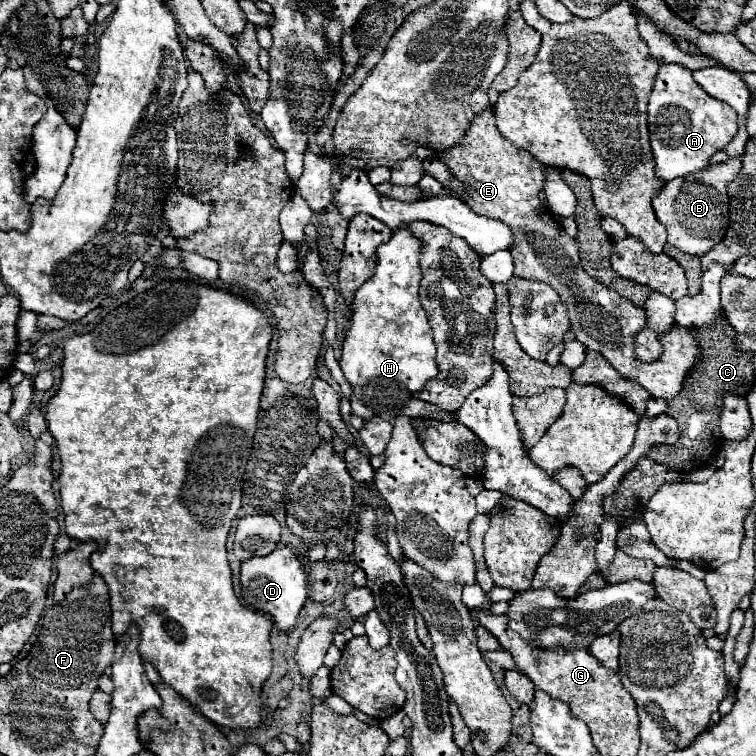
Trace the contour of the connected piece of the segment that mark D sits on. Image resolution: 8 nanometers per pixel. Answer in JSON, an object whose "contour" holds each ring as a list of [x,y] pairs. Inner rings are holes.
{"contour":[[[286,545],[274,549],[270,555],[246,559],[240,567],[240,585],[242,585],[242,599],[252,609],[274,617],[274,623],[280,631],[288,631],[290,627],[294,627],[298,613],[308,599],[306,571],[298,561],[298,555]]]}

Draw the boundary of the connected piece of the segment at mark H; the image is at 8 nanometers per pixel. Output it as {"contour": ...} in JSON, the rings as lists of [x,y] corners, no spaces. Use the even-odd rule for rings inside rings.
{"contour":[[[406,225],[398,227],[392,233],[390,241],[382,243],[382,247],[378,247],[378,251],[376,251],[378,261],[376,261],[372,277],[354,293],[354,301],[350,307],[352,315],[348,321],[346,337],[342,343],[342,355],[340,355],[338,363],[344,371],[344,377],[352,385],[352,395],[350,395],[352,413],[362,417],[364,421],[370,421],[372,415],[378,415],[384,421],[390,421],[392,417],[402,415],[404,405],[412,397],[418,399],[416,393],[420,391],[420,387],[438,375],[438,367],[434,361],[436,347],[432,341],[432,331],[430,331],[426,313],[418,299],[420,251],[422,251],[422,241],[418,237],[414,237]]]}

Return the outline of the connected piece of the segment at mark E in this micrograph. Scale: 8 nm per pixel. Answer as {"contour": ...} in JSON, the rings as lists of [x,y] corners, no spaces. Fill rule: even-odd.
{"contour":[[[484,111],[478,115],[466,131],[466,139],[450,151],[438,153],[438,157],[462,179],[468,199],[462,199],[478,215],[498,219],[514,231],[514,247],[510,249],[514,257],[516,277],[548,283],[568,309],[568,319],[572,333],[588,349],[602,353],[612,367],[626,379],[642,385],[652,397],[674,399],[682,391],[686,375],[704,359],[702,347],[698,343],[696,331],[686,327],[674,327],[662,339],[664,351],[662,359],[654,363],[638,363],[634,359],[634,335],[646,323],[644,309],[634,307],[630,301],[622,299],[614,289],[594,281],[580,265],[578,243],[574,237],[566,235],[560,225],[556,225],[552,212],[539,200],[540,191],[546,185],[546,165],[542,165],[532,153],[514,147],[510,141],[502,139],[494,125],[494,113]]]}

